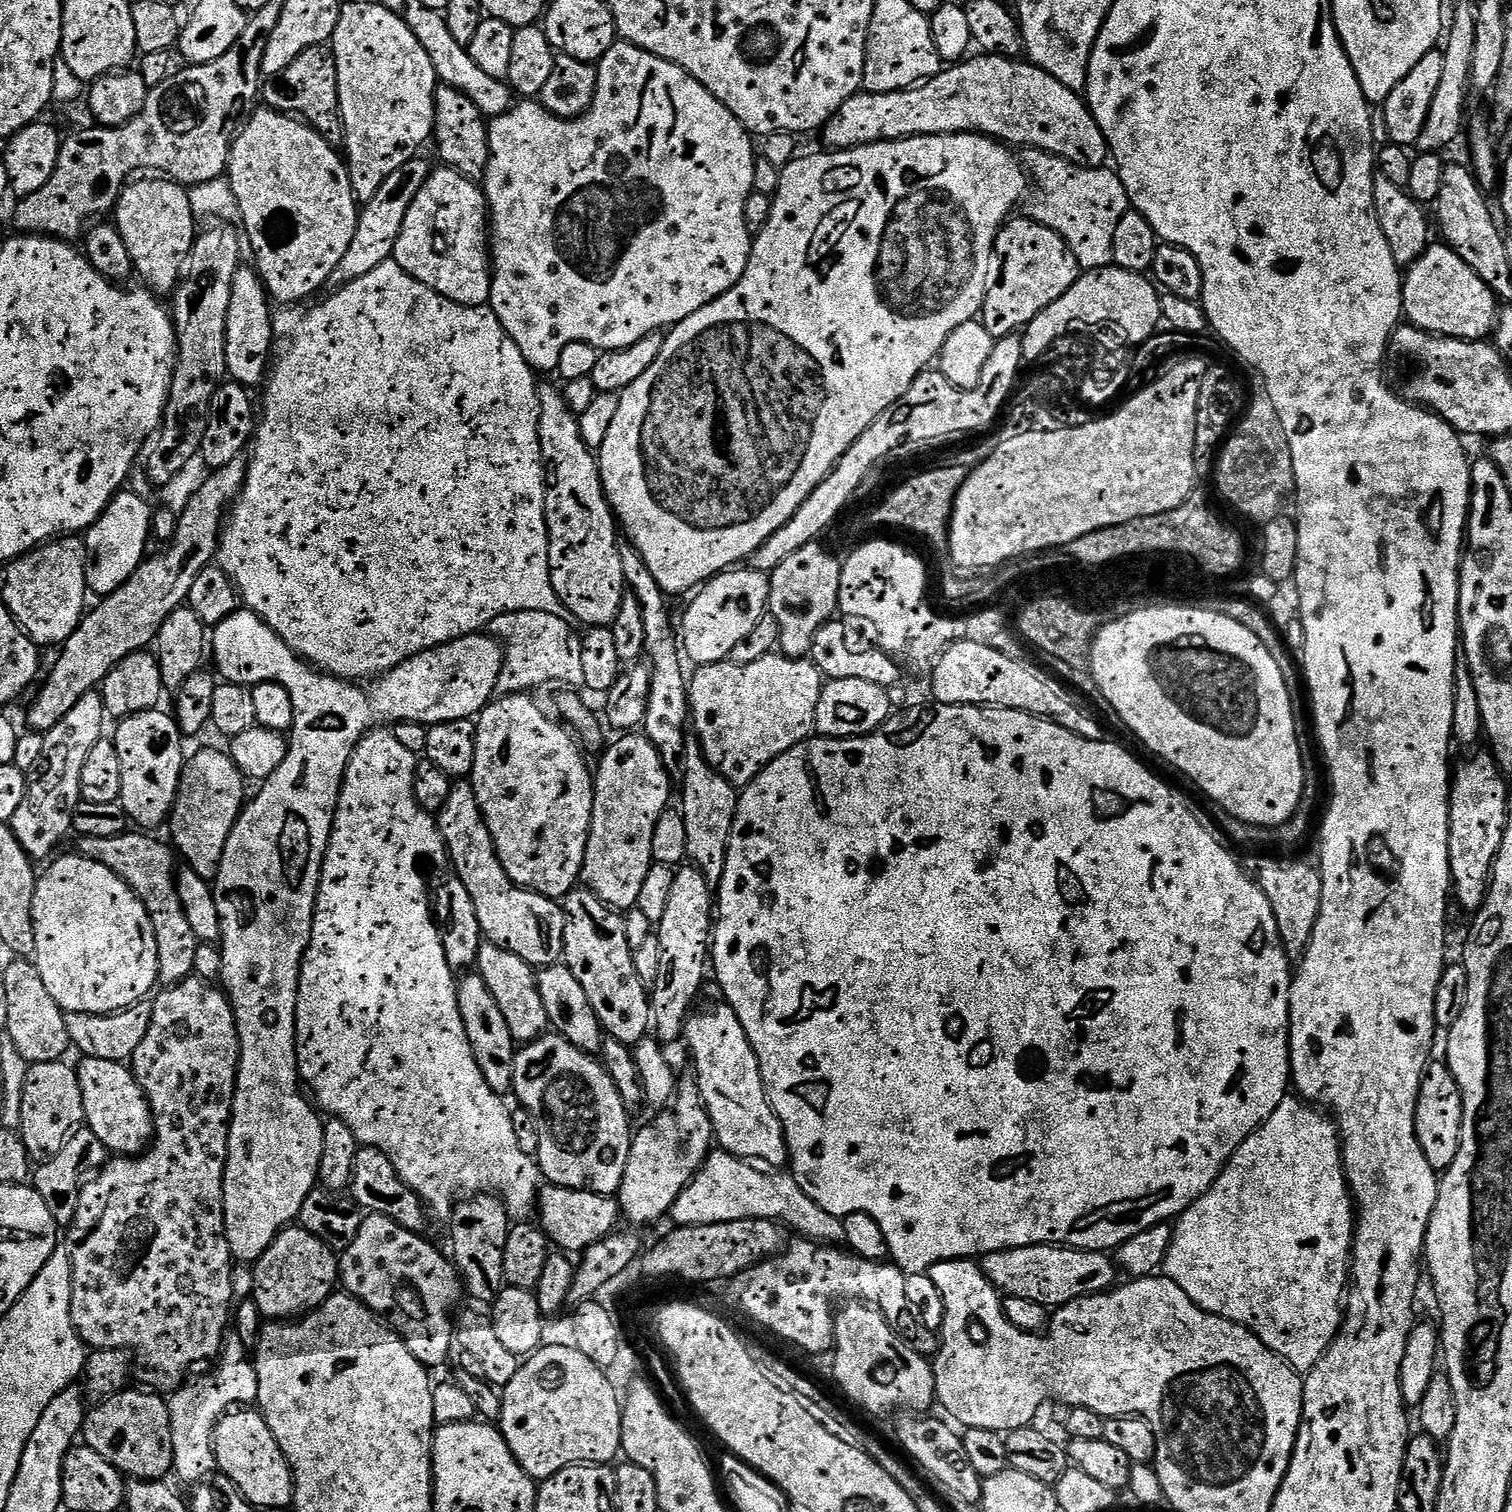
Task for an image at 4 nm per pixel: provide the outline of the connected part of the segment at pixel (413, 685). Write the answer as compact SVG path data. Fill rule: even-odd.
M238 610L215 625L213 632L216 633L210 636L210 652L216 655L215 671L227 683L255 686L274 682L286 686L290 703L294 705L294 726L287 737L286 758L282 766L259 785L260 793L245 803L226 842L214 881L218 918L222 922L218 945L224 967L222 988L232 1001L232 1013L236 1016L236 1029L240 1035L240 1065L232 1099L224 1171L224 1233L226 1242L230 1242L233 1261L255 1262L274 1242L276 1235L299 1217L302 1202L317 1187L320 1174L324 1120L302 1091L300 1071L296 1069L296 1003L300 967L312 933L320 871L350 758L360 740L381 726L402 723L431 726L479 717L496 693L504 649L499 640L487 634L463 636L411 656L364 689L359 683L330 676L303 660L253 612Z

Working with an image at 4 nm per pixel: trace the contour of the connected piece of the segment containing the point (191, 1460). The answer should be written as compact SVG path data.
M234 1330L225 1333L224 1346L220 1350L218 1365L209 1376L189 1379L171 1393L168 1400L170 1430L174 1442L172 1472L188 1486L207 1480L217 1471L216 1428L220 1419L237 1406L252 1406L258 1398L258 1374L249 1345Z

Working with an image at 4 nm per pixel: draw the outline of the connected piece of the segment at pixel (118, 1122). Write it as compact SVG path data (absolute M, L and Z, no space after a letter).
M84 1058L81 1061L78 1075L87 1128L102 1138L109 1153L116 1156L141 1155L151 1145L154 1135L152 1111L131 1067L118 1060L102 1058Z

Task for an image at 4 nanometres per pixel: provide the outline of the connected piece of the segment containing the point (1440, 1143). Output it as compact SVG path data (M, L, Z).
M1429 1063L1416 1103L1416 1133L1422 1146L1422 1154L1426 1154L1426 1162L1430 1162L1430 1166L1438 1174L1447 1172L1454 1158L1458 1158L1463 1121L1464 1102L1454 1074L1448 1069L1447 1063Z

